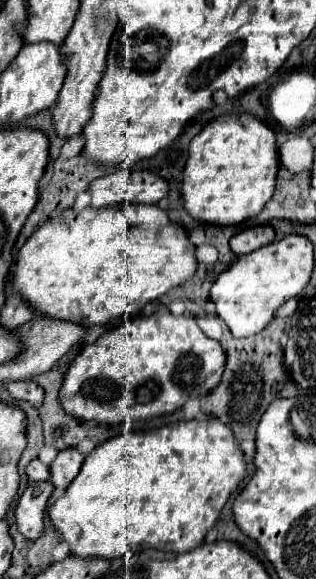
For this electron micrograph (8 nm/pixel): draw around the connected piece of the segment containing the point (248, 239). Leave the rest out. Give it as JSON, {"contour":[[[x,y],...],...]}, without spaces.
{"contour":[[[251,226],[251,228],[243,228],[241,232],[237,232],[231,238],[231,250],[237,256],[249,254],[261,246],[267,246],[275,240],[275,230],[273,226]]]}

